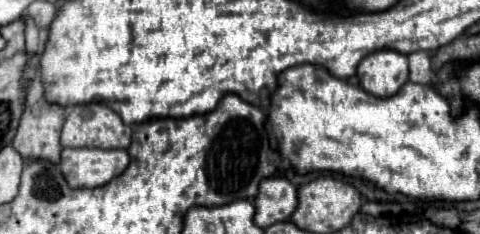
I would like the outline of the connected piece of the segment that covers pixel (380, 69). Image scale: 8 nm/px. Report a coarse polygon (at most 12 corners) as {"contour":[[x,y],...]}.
{"contour":[[379,50],[357,66],[359,86],[377,98],[409,80],[407,56]]}

